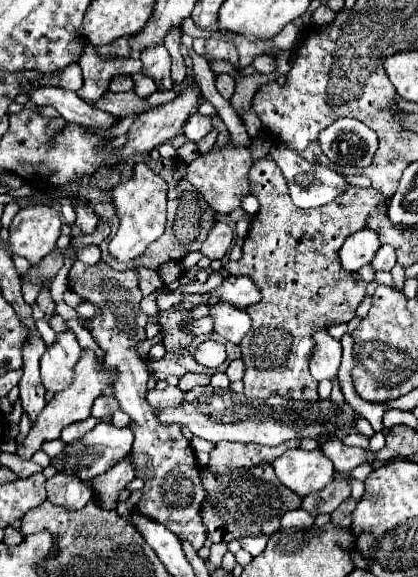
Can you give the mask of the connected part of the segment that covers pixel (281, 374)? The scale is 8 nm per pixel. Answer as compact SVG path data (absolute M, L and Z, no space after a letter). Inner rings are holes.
M257 160L253 170L249 172L249 190L259 200L259 212L253 216L251 230L243 244L241 260L227 262L225 268L233 276L249 276L261 290L261 302L249 306L245 312L251 316L253 326L249 334L241 340L241 356L245 362L245 396L249 398L269 398L273 394L293 398L293 400L319 400L317 382L309 374L309 358L315 348L313 334L317 330L327 330L329 324L349 322L355 316L357 306L365 298L367 282L357 272L341 270L339 248L353 232L367 226L367 218L387 202L387 198L375 188L357 188L347 186L345 194L341 194L331 204L321 208L297 208L289 198L289 190L279 166L269 160Z

